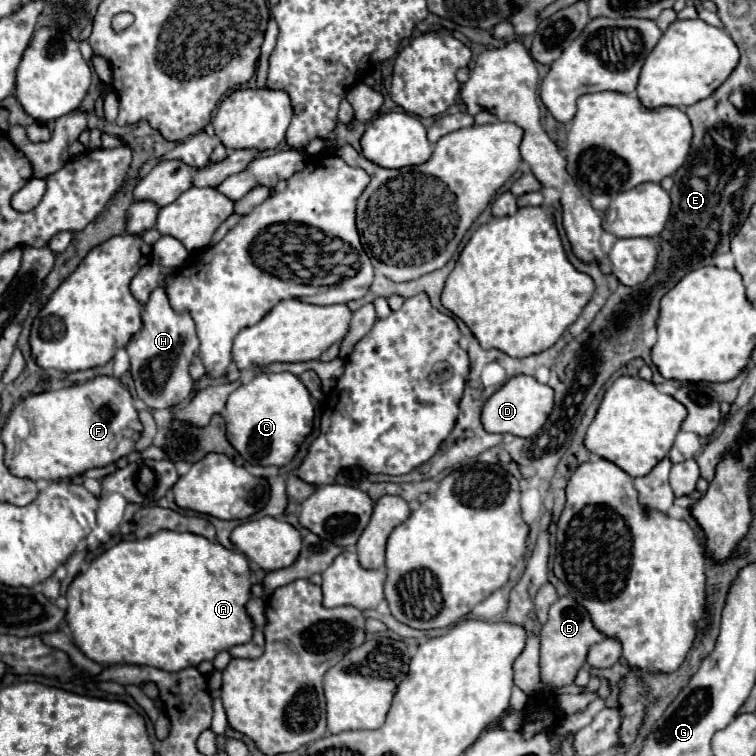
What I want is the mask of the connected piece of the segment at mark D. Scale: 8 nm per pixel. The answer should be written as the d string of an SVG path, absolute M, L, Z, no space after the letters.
M516 375L508 379L482 407L482 425L488 433L510 433L516 437L532 437L548 419L554 405L554 391L538 383L534 377Z

